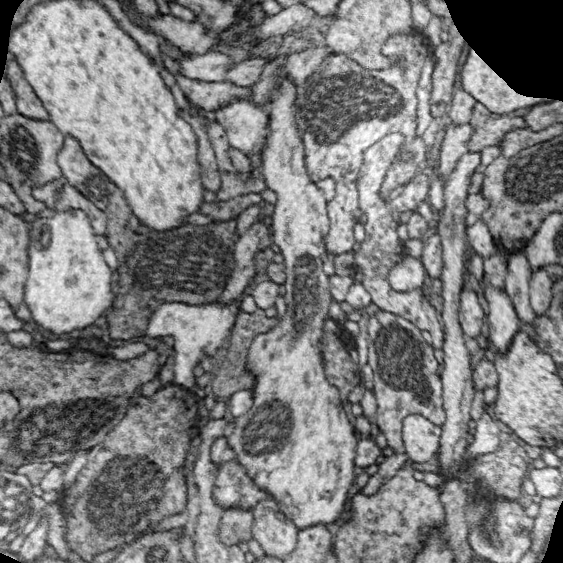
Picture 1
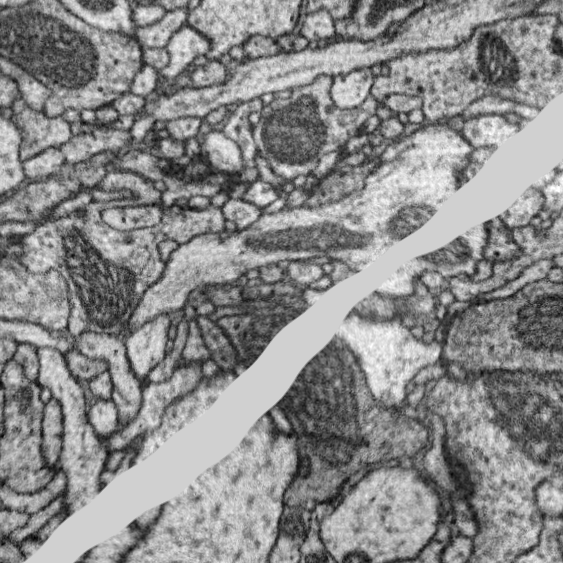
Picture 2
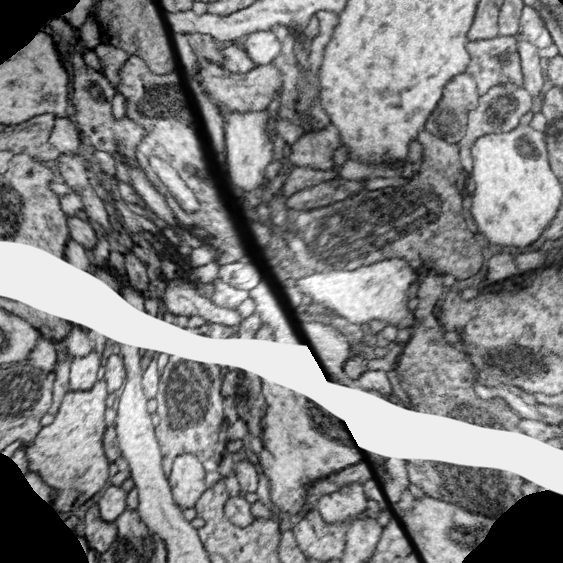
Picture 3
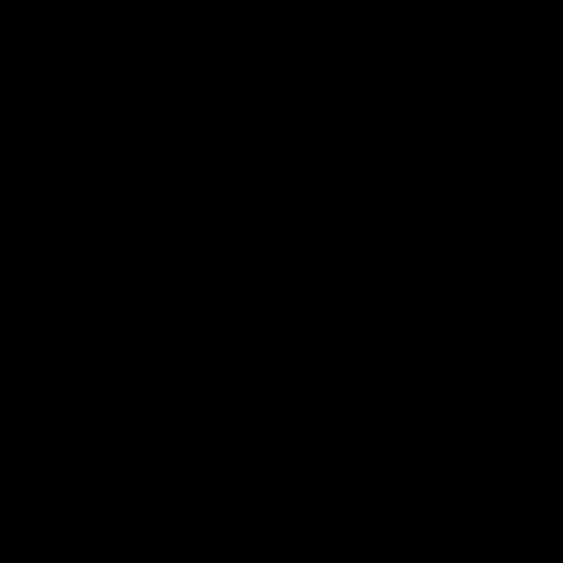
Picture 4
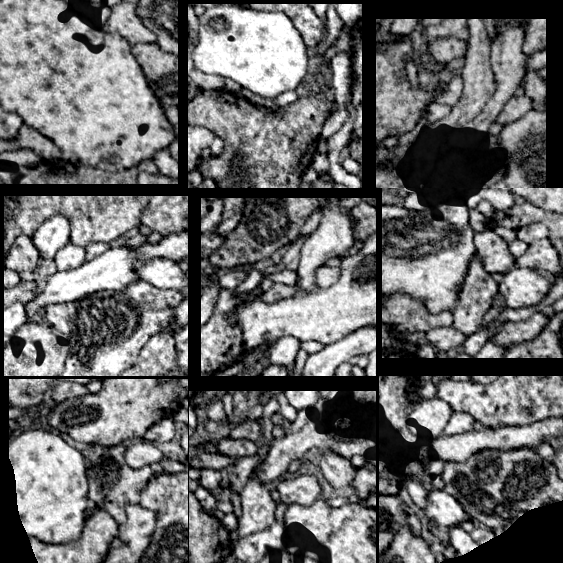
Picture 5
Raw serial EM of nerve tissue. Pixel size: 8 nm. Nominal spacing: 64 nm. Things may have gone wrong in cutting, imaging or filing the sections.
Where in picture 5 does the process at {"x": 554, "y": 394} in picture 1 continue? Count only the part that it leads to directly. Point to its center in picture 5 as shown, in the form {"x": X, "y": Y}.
{"x": 350, "y": 541}

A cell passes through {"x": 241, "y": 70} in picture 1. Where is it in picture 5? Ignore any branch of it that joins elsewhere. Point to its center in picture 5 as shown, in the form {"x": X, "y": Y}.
{"x": 68, "y": 257}

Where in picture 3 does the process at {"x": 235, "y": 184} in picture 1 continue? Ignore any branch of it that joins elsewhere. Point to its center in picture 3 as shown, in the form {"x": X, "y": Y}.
{"x": 300, "y": 177}

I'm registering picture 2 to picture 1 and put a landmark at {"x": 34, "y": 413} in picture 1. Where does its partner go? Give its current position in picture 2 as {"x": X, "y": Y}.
{"x": 534, "y": 464}

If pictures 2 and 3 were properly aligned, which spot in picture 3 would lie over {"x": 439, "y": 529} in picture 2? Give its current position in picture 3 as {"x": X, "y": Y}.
{"x": 552, "y": 229}

